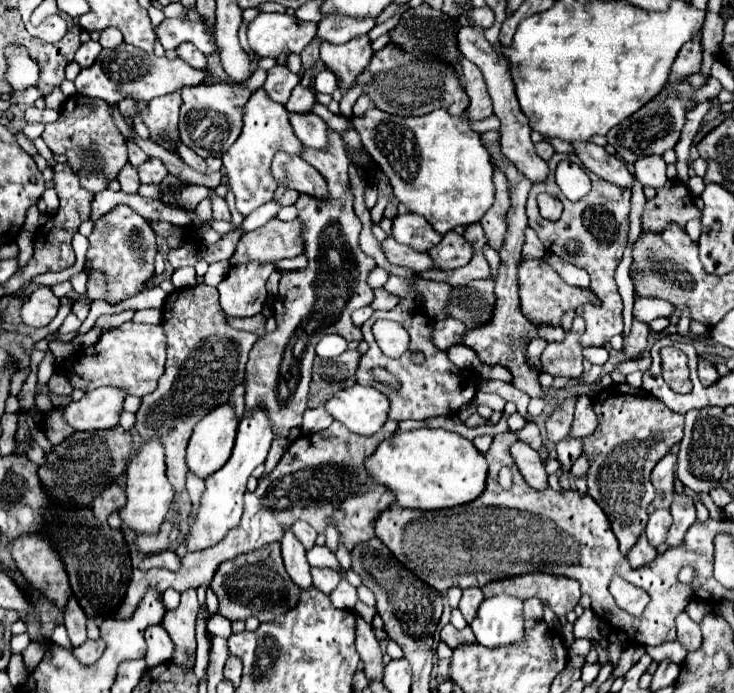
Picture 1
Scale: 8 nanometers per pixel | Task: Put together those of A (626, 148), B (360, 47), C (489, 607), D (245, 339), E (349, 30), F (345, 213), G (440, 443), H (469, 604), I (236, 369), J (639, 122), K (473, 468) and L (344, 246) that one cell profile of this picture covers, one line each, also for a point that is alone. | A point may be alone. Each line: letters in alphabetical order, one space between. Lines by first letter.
A J
B
C
D I
E
F L
G K
H

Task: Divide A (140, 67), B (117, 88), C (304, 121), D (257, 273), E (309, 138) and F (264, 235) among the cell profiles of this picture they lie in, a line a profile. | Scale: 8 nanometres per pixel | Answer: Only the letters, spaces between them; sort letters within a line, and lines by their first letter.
A B
C E
D
F

